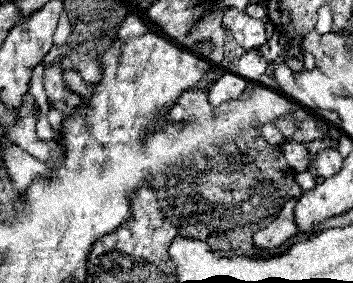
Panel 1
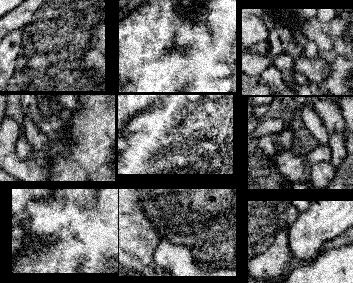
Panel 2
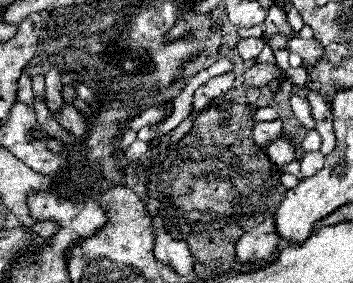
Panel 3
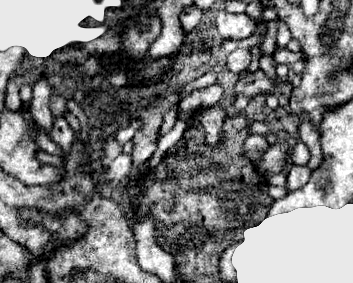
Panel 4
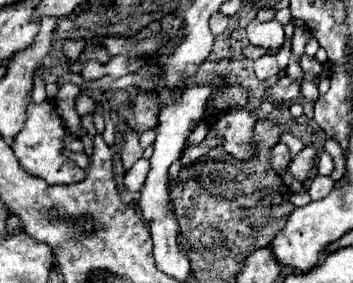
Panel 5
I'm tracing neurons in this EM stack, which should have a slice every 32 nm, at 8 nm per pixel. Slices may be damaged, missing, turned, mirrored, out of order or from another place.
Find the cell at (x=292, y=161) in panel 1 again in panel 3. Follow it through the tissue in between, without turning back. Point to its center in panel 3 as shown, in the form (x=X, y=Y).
(x=282, y=152)

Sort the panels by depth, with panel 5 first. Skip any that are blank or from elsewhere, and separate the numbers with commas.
5, 4, 3, 2, 1

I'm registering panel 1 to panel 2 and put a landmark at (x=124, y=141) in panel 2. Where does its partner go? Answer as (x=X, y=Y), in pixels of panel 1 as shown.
(x=146, y=132)

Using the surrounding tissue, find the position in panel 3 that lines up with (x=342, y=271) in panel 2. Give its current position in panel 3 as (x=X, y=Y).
(x=330, y=250)

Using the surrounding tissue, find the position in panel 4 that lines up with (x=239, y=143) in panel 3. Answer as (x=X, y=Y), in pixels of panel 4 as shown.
(x=225, y=155)

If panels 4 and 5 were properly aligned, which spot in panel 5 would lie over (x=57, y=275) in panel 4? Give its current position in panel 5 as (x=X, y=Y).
(x=74, y=273)

